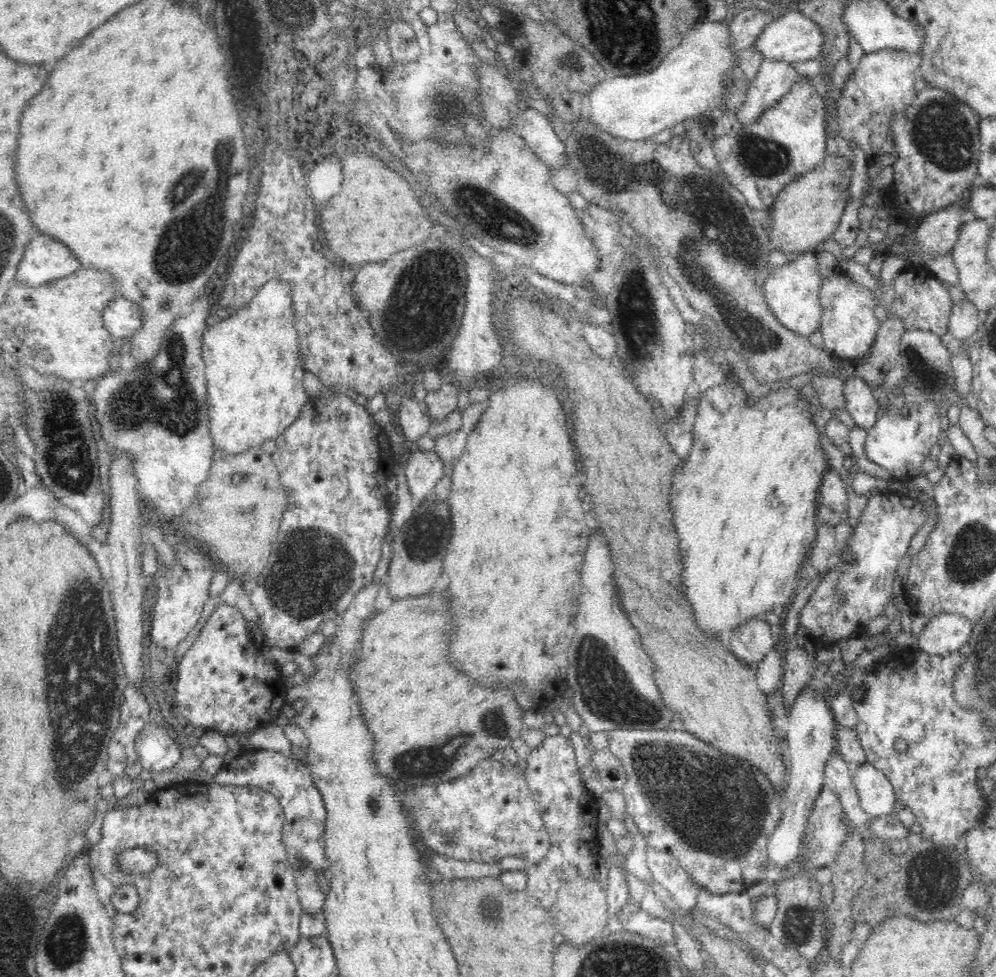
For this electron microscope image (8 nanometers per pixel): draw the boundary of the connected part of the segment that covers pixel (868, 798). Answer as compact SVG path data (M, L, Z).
M864 763L857 766L853 781L858 789L861 807L868 816L876 818L893 812L894 803L898 800L885 773Z

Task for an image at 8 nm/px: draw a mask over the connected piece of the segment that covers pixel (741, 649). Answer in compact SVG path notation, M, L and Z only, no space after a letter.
M762 618L750 620L732 634L730 651L740 662L760 662L776 645L772 640L772 627Z

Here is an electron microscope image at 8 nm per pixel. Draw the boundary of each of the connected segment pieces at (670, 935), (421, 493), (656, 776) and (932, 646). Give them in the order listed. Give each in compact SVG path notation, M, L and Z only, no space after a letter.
M628 902L616 915L622 930L629 934L639 934L657 941L660 945L675 944L674 925L670 920L655 917L642 910L640 903Z
M412 449L404 467L409 493L419 504L434 494L434 487L444 476L444 463L433 450Z
M612 729L608 731L606 750L621 760L626 771L627 779L622 794L626 801L626 812L637 824L638 834L645 839L647 845L674 856L682 870L686 870L687 875L694 882L711 893L742 892L764 880L776 885L784 878L798 876L800 870L812 868L815 871L822 867L834 867L836 854L840 852L842 844L848 837L851 837L849 835L852 835L844 827L847 815L838 795L824 784L810 811L798 858L787 867L780 869L770 861L767 846L770 836L782 818L780 806L785 798L785 791L776 791L770 784L770 780L758 768L752 768L750 764L746 764L746 760L720 752L718 748L711 747L685 729Z
M943 614L930 619L918 638L919 650L944 656L958 651L972 636L974 624L959 614Z

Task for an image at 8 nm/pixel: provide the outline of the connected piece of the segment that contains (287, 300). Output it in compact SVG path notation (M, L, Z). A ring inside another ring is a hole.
M272 279L258 289L256 296L246 306L228 313L222 322L210 324L204 329L201 349L206 364L207 416L215 450L238 454L262 445L264 440L274 440L298 418L310 398L304 389L307 372L304 358L299 352L291 292L286 281Z

